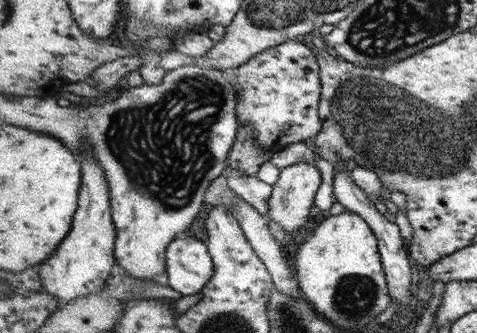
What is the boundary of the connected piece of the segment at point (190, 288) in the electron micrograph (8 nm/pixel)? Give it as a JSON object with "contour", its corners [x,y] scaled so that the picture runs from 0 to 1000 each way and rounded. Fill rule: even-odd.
{"contour":[[[396,703],[384,715],[377,709],[352,751],[352,823],[354,856],[384,889],[421,880],[423,871],[449,838],[453,820],[449,784],[438,736],[417,715],[400,715]]]}

